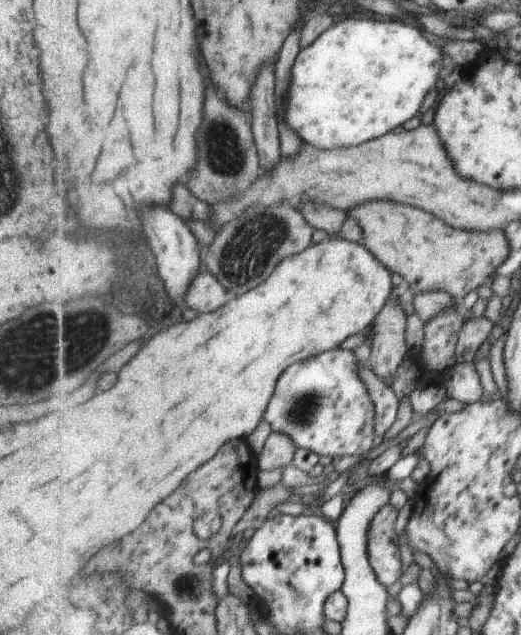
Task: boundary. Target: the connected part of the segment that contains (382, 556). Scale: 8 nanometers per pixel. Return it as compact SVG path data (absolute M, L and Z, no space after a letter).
M392 504L381 509L369 531L368 553L377 578L384 587L394 585L402 577L402 557L396 541L394 523L398 510Z

